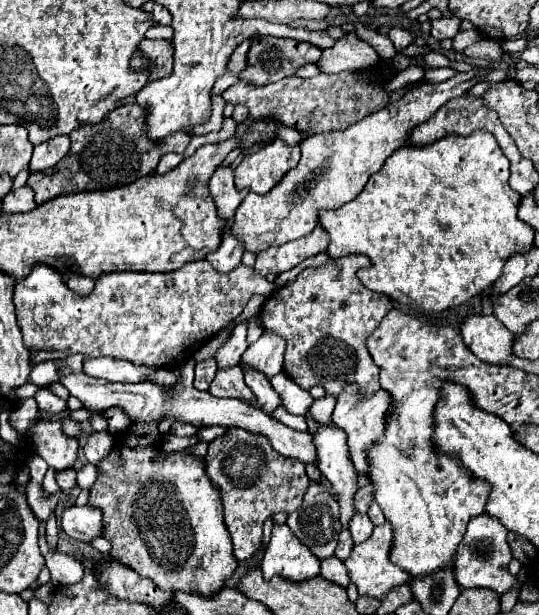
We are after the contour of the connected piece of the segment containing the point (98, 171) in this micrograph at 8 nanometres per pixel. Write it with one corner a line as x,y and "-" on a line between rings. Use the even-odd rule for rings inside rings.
126,104
122,108
116,108
108,114
106,120
82,126
70,134
72,146
68,156
58,164
58,170
54,174
44,172
32,172
28,178
28,186
34,190
36,204
44,204
56,196
62,194
74,194
84,190
108,190
118,188
128,182
134,182
142,176
148,176
156,170
158,160
168,152
184,152
184,148
190,142
188,134
176,132
168,136
164,144
154,144
144,136
144,108
138,104

